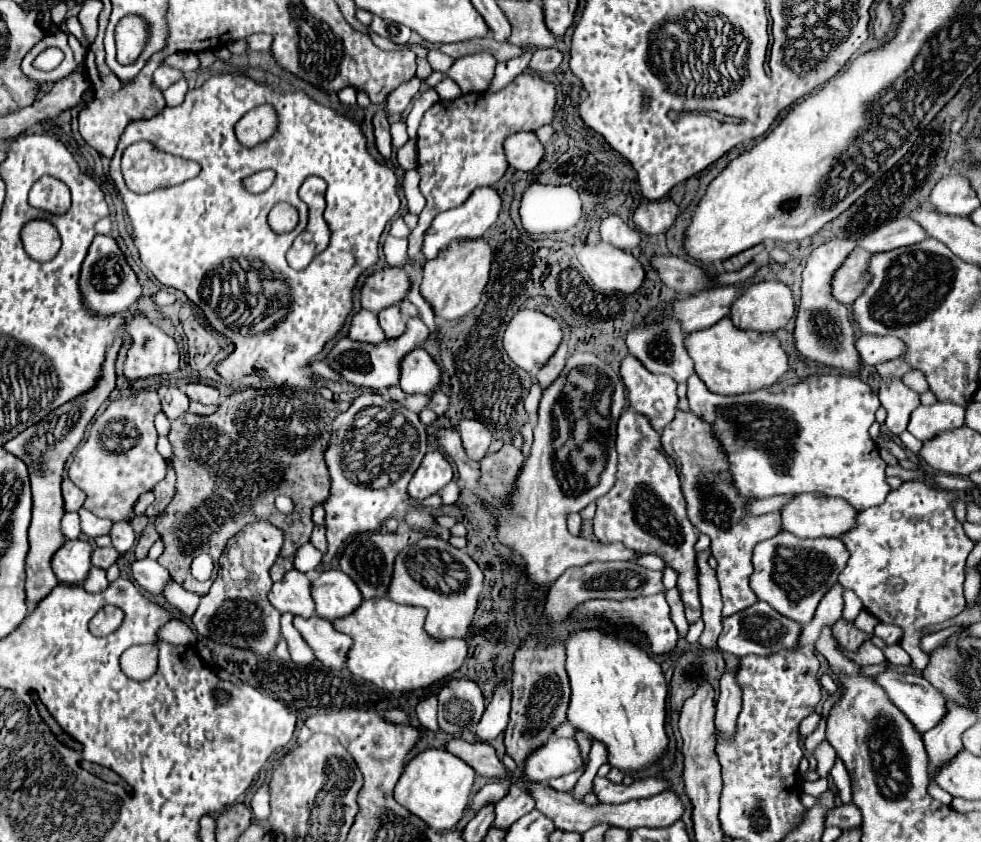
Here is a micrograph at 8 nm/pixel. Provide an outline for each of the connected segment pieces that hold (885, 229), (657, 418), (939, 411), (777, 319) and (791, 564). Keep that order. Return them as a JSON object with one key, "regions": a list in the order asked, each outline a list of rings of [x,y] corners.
{"regions":[[[[898,219],[874,229],[874,233],[868,233],[866,237],[860,237],[858,247],[870,253],[884,253],[890,249],[916,245],[924,239],[928,239],[928,233],[922,229],[922,225],[918,225],[914,219]]],[[[628,355],[620,367],[628,401],[634,411],[646,415],[656,431],[662,431],[676,413],[676,381],[666,375],[652,375],[636,357]]],[[[936,401],[934,405],[918,405],[908,421],[908,431],[920,439],[928,441],[936,433],[946,429],[956,429],[964,425],[964,407],[952,401]]],[[[760,281],[742,291],[730,309],[730,319],[738,329],[774,333],[794,315],[794,299],[782,281]]],[[[778,533],[756,545],[750,587],[760,601],[766,601],[784,617],[806,625],[812,621],[824,593],[838,581],[840,571],[846,567],[846,555],[846,547],[842,547],[840,539],[800,539],[790,533]]]]}

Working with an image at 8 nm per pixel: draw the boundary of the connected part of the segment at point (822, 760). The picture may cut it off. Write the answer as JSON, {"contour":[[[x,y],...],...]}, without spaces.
{"contour":[[[824,739],[824,741],[816,747],[816,751],[814,751],[812,755],[814,755],[816,761],[818,761],[818,775],[820,775],[820,777],[828,777],[832,765],[834,765],[834,761],[836,761],[836,753],[834,753],[832,745]]]}

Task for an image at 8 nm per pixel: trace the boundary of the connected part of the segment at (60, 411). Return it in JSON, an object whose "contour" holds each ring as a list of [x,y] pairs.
{"contour":[[[116,337],[114,343],[110,345],[110,349],[106,351],[106,359],[102,363],[102,375],[100,375],[94,389],[78,395],[76,399],[68,401],[66,405],[60,405],[50,415],[46,415],[42,421],[28,427],[26,431],[22,431],[20,435],[16,435],[12,441],[8,441],[4,445],[4,449],[10,451],[12,455],[20,457],[26,463],[28,471],[30,471],[34,505],[32,505],[32,523],[30,523],[30,529],[28,529],[30,551],[28,551],[28,557],[26,557],[26,573],[28,573],[26,599],[32,601],[32,603],[38,603],[42,597],[46,597],[46,593],[50,593],[54,589],[54,585],[58,583],[58,579],[56,579],[56,575],[50,567],[50,559],[64,541],[64,535],[60,533],[60,519],[64,515],[64,511],[62,511],[62,493],[60,493],[64,463],[70,457],[70,453],[78,447],[78,443],[84,439],[86,425],[90,423],[90,419],[94,417],[98,407],[108,399],[108,395],[112,393],[112,389],[116,385],[114,363],[116,363],[120,347],[122,347],[122,337]]]}

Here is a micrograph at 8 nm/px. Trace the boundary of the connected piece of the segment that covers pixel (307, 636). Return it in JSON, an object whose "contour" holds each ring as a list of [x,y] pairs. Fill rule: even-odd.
{"contour":[[[294,617],[294,627],[300,631],[302,639],[308,643],[308,647],[314,651],[316,659],[324,663],[326,667],[340,669],[344,665],[348,647],[352,645],[350,637],[344,633],[338,633],[330,621],[322,617]]]}

